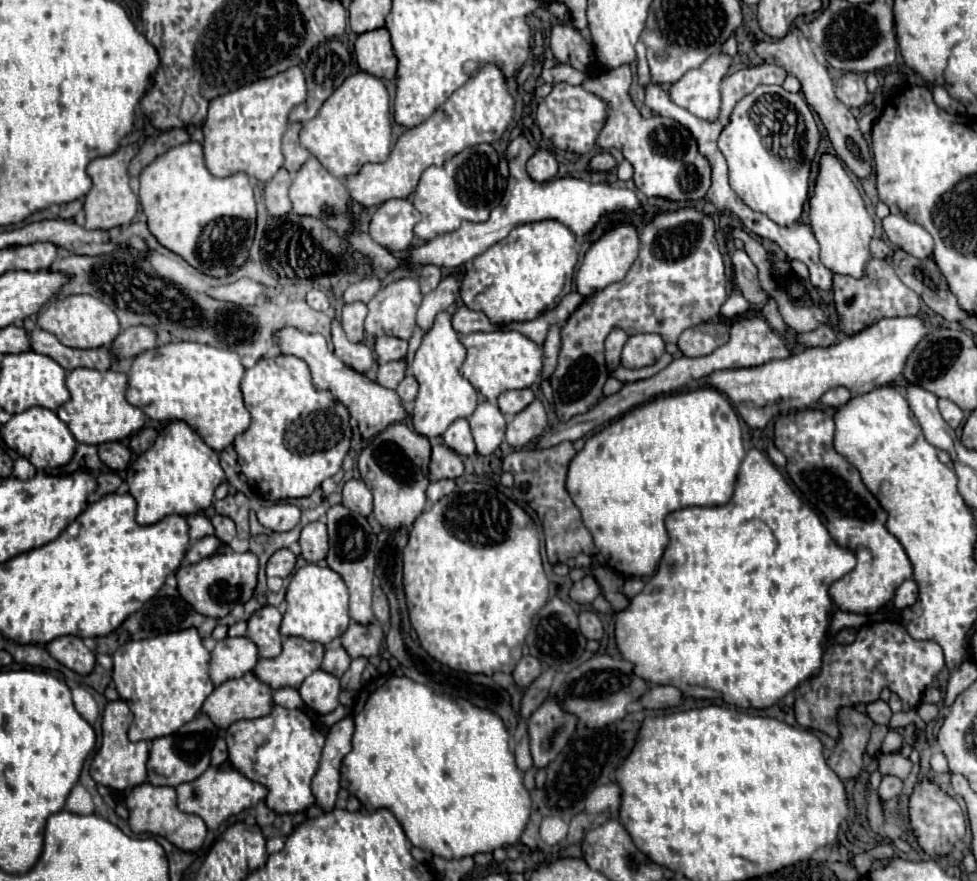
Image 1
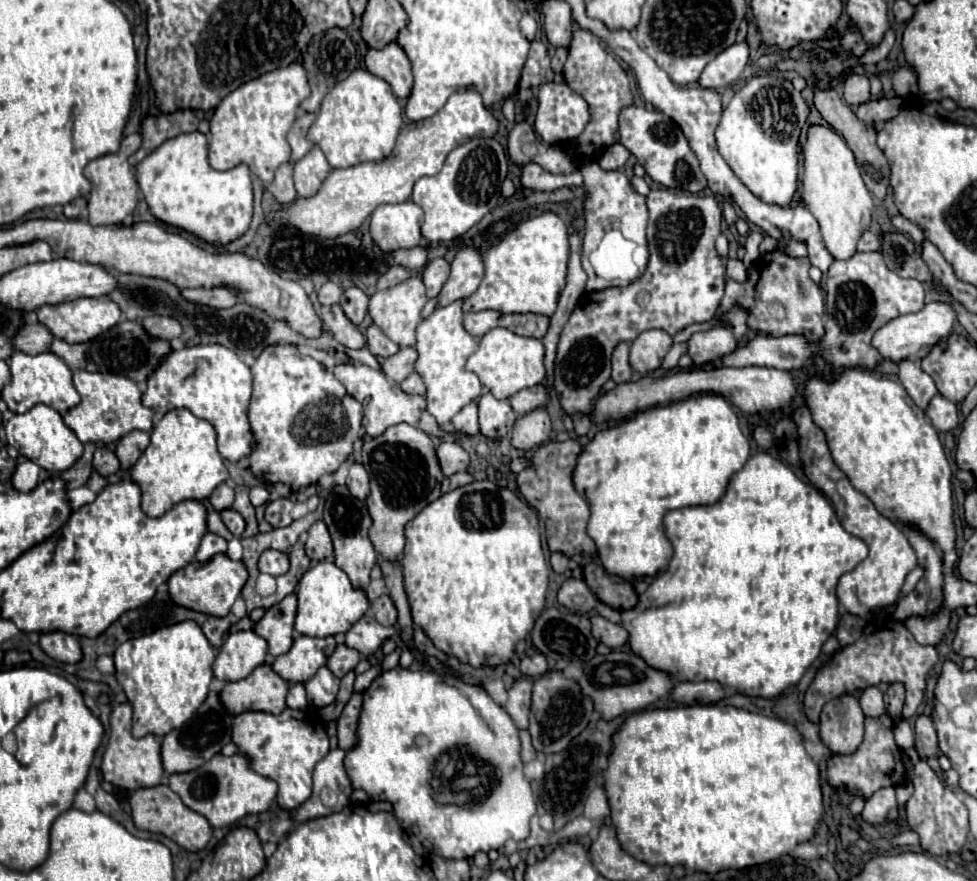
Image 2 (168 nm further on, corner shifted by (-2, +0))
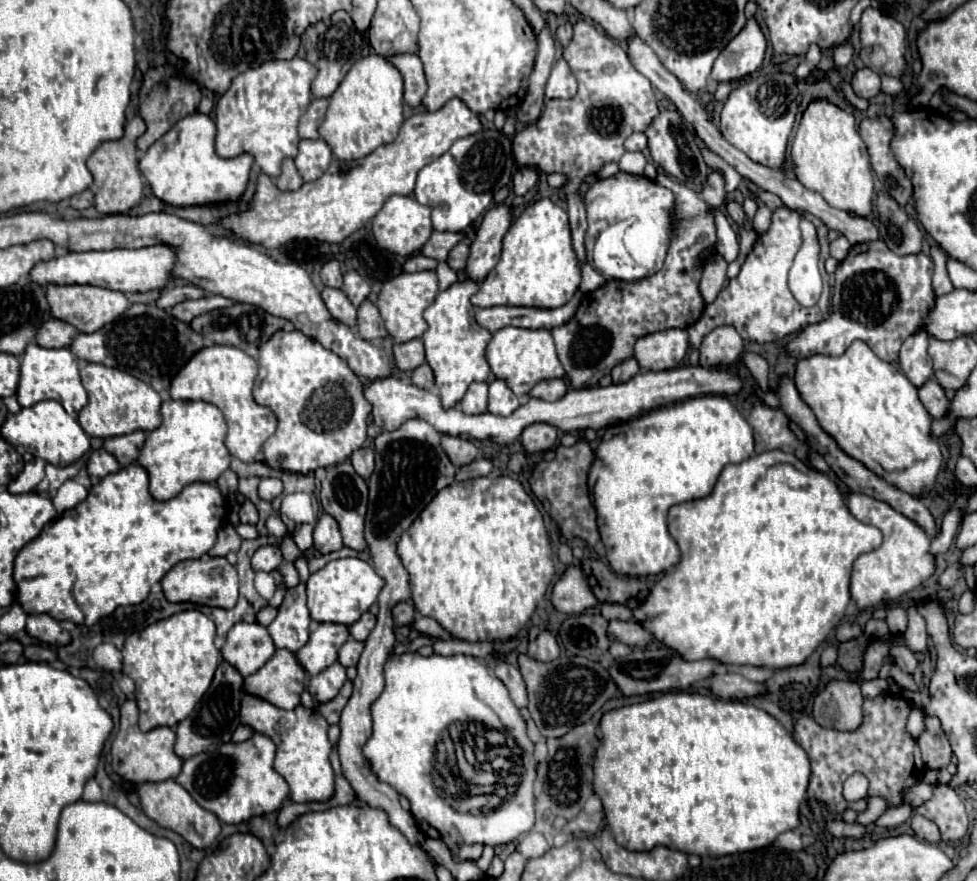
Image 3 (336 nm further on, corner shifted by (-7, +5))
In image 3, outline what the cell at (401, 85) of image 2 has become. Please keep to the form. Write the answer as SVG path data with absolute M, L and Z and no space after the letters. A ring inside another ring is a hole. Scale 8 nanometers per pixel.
M393 55L389 61L401 71L403 81L405 81L405 103L409 107L419 107L425 91L427 91L427 81L423 73L423 63L417 55Z

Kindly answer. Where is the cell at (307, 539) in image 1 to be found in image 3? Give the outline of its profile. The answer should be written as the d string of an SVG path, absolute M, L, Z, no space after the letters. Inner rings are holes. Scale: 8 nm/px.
M323 513L315 525L315 531L313 531L313 549L319 551L319 553L331 553L331 551L339 551L343 547L343 541L341 541L341 533L339 533L339 525L337 521Z

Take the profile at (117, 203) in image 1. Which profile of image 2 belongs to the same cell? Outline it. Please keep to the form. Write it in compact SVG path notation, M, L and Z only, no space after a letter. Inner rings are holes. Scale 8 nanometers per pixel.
M130 134L122 140L122 146L118 152L100 156L100 158L88 162L88 166L84 168L84 176L92 184L92 192L90 192L90 200L88 200L88 214L90 214L88 222L92 226L120 224L128 214L134 212L134 208L138 204L138 182L130 172L128 158L140 148L140 142L142 142L140 134Z

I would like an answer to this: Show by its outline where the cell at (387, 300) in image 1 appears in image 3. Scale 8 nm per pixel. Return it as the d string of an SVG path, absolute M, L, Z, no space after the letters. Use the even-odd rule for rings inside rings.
M419 271L419 273L399 273L397 277L389 279L379 293L377 307L381 311L381 317L385 321L387 333L397 341L405 343L411 339L421 337L427 331L427 323L423 319L423 311L433 303L435 295L439 293L437 287L437 275L435 271Z

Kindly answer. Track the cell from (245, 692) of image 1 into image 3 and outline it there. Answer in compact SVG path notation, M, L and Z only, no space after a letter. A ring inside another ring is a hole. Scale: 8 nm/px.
M277 649L265 667L245 677L245 691L289 711L301 703L305 675L307 673L293 651Z

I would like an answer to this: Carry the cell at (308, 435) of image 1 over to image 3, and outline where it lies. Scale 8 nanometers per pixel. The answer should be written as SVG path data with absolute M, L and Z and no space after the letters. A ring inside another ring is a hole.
M297 329L277 331L259 351L259 377L253 397L279 419L277 431L263 445L265 463L307 475L317 467L347 459L365 443L371 407L363 397L363 383L345 359Z

